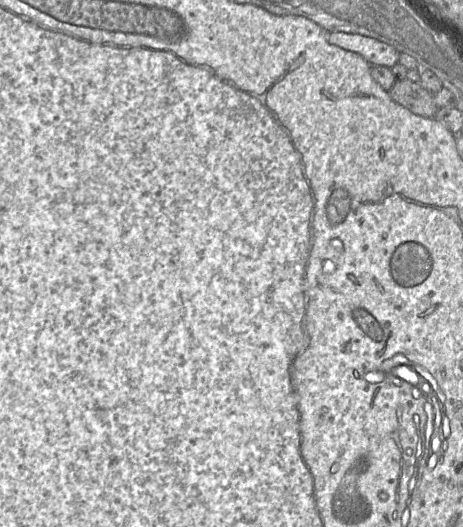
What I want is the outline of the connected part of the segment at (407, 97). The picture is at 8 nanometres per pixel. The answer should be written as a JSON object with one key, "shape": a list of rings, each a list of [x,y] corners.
{"shape":[[[407,78],[395,81],[388,93],[393,101],[421,117],[434,118],[439,109],[432,93]]]}

